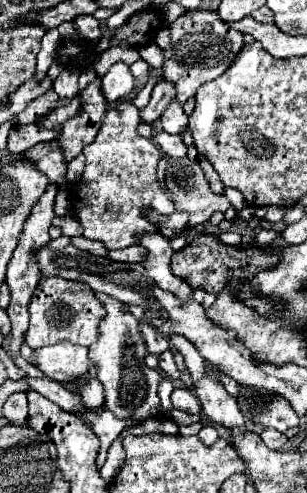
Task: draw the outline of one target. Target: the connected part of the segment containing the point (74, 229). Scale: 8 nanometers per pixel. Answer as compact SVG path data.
M55 217L53 219L53 225L59 225L63 229L63 233L69 235L69 237L83 235L81 233L81 223L77 219L71 219L71 217Z

